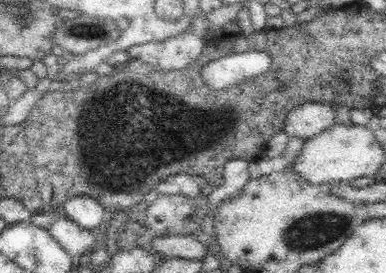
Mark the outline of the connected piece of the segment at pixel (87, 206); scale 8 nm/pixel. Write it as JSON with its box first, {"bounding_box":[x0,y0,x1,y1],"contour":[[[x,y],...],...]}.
{"bounding_box":[62,195,110,230],"contour":[[[83,195],[71,197],[63,205],[62,213],[86,230],[101,228],[103,221],[110,215],[97,199],[83,197]]]}

